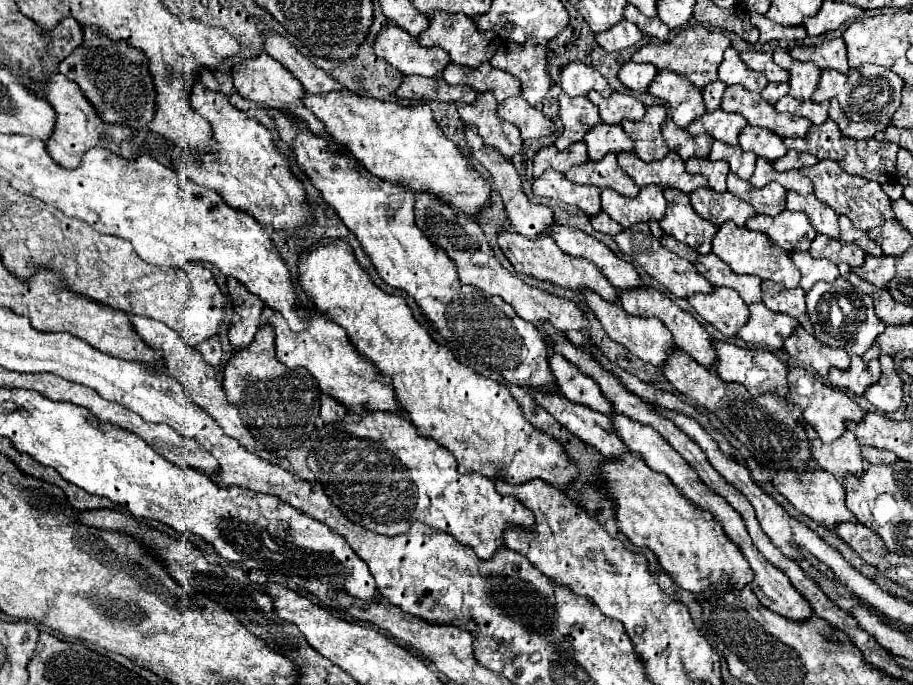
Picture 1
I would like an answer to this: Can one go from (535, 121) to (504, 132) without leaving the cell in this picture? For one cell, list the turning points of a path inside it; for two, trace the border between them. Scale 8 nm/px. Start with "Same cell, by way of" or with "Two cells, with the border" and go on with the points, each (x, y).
Two cells, with the border (499, 104), (498, 115), (500, 116), (500, 119), (503, 119), (505, 122), (510, 122), (511, 124), (517, 125), (524, 143)

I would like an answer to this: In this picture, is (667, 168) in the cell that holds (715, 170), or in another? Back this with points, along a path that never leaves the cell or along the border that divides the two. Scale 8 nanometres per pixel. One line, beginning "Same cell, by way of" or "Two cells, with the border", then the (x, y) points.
Two cells, with the border (685, 162), (686, 171), (691, 174), (700, 174), (706, 176), (709, 186)

